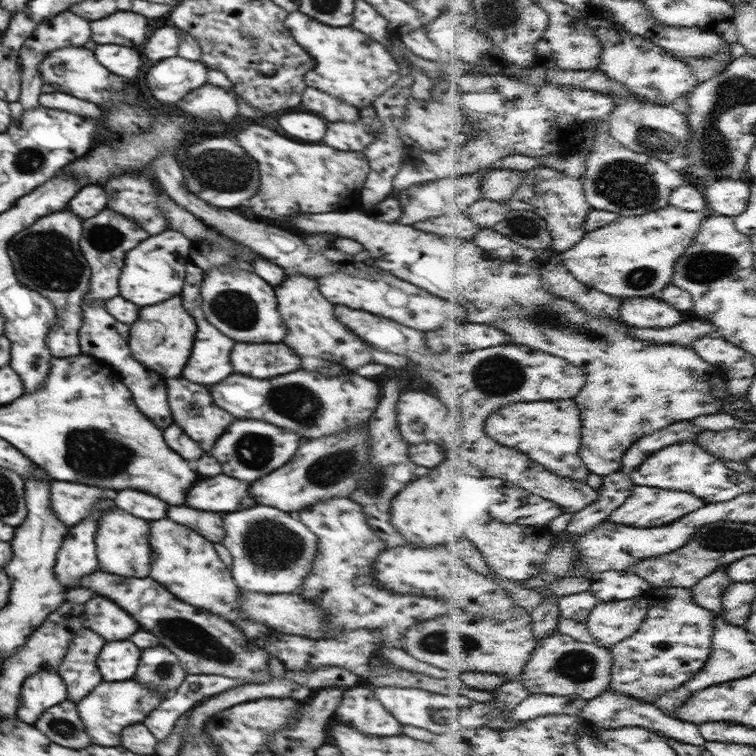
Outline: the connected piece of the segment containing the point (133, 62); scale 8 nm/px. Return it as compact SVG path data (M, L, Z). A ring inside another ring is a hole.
M118 44L98 45L94 54L96 54L98 62L102 62L104 68L108 68L110 72L114 72L118 76L126 76L126 78L134 78L142 64L142 58L136 50L118 46Z

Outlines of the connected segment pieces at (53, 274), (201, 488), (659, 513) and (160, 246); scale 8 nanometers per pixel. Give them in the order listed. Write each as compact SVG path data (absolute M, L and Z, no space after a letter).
M56 212L40 218L30 228L14 236L8 254L14 262L18 281L45 296L56 309L56 322L46 335L50 355L68 358L81 354L79 330L83 321L83 298L90 289L91 268L80 251L82 222L72 212Z
M224 474L198 482L188 492L186 506L208 512L236 512L256 506L256 500L248 492L248 484L228 478Z
M636 486L632 498L616 510L610 520L640 528L672 524L708 506L697 494L682 490L656 490L652 486Z
M166 230L162 234L150 236L148 240L140 242L126 254L122 276L120 276L120 294L122 298L130 300L138 306L152 306L162 300L174 298L180 294L186 276L186 264L190 258L190 240L184 238L178 230Z

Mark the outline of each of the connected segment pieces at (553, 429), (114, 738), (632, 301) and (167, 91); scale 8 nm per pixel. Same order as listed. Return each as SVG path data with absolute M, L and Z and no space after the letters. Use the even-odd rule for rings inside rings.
M576 399L518 402L495 412L487 422L488 434L512 449L520 449L564 478L589 482L593 473L583 457L582 409Z
M134 680L126 682L102 682L98 684L91 694L88 694L77 704L78 715L86 733L91 738L92 745L98 746L121 746L122 728L144 722L154 708L158 708L164 702L164 695L156 693L151 688L144 688Z
M659 295L623 299L622 320L640 328L668 328L682 325L686 316L684 311Z
M180 55L158 60L146 74L146 84L152 96L160 102L176 104L192 90L206 84L209 71L201 61L190 60Z

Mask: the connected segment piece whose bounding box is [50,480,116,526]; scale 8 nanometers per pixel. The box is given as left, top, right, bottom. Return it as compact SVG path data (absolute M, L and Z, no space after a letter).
M54 480L50 486L50 502L52 502L53 513L66 526L74 526L76 522L82 521L82 518L92 510L92 506L102 498L114 500L116 492L82 486L82 484L74 484L74 482Z

